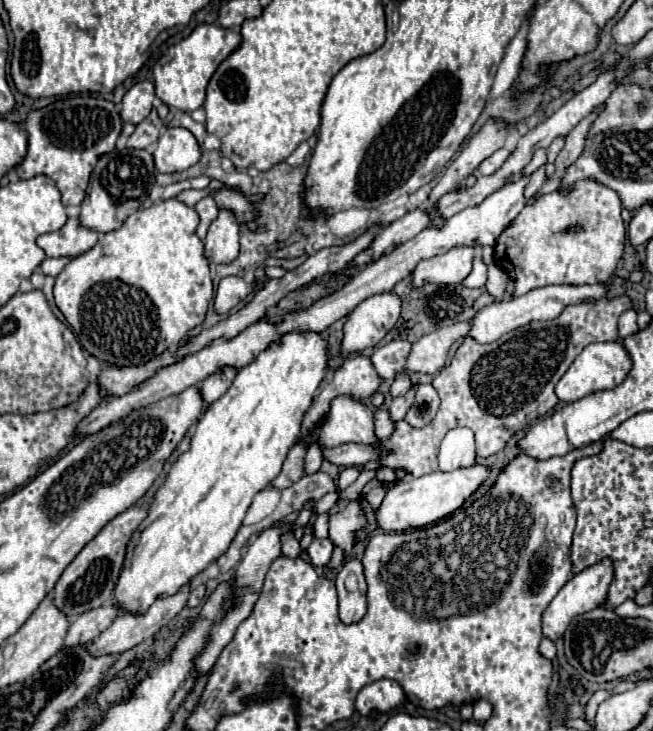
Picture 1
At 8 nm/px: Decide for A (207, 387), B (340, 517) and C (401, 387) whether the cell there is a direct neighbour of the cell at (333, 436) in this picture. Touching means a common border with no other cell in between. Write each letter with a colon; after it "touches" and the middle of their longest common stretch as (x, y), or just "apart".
A: apart
B: apart
C: apart

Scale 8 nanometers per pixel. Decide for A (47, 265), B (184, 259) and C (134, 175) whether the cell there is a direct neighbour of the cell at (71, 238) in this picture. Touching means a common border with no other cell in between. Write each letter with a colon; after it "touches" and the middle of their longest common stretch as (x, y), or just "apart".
A: touches (59, 257)
B: touches (88, 249)
C: touches (87, 227)

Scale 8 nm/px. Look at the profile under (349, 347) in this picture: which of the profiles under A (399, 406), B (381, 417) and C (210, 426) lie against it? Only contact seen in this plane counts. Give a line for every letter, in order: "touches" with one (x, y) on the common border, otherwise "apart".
A: apart
B: apart
C: touches (327, 365)

